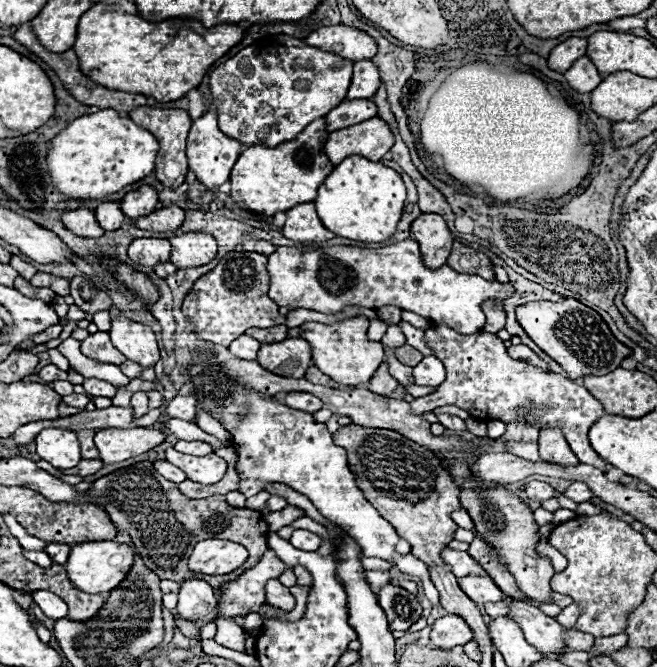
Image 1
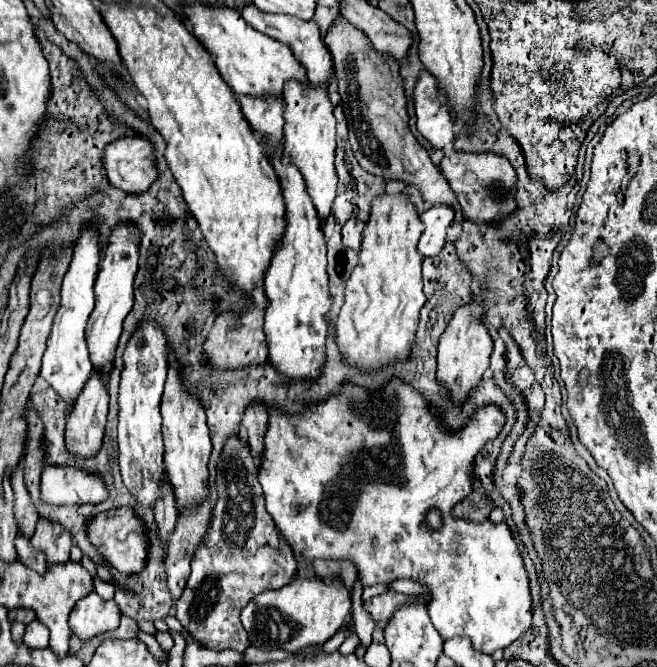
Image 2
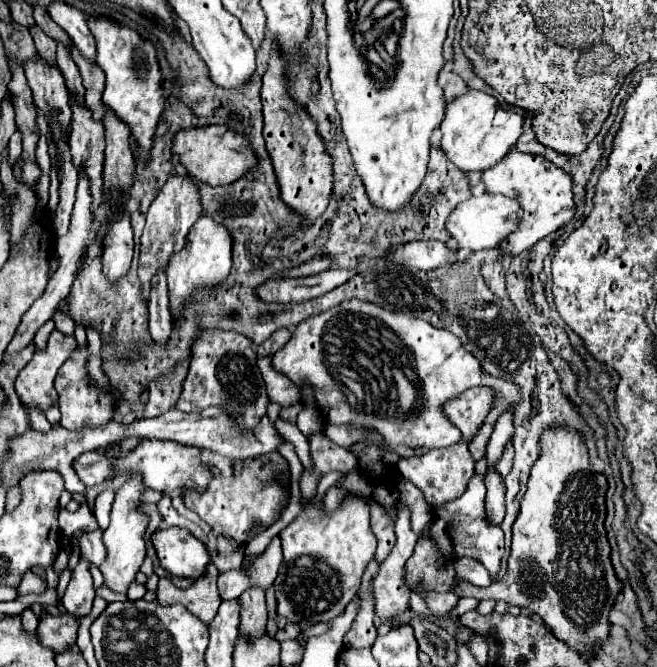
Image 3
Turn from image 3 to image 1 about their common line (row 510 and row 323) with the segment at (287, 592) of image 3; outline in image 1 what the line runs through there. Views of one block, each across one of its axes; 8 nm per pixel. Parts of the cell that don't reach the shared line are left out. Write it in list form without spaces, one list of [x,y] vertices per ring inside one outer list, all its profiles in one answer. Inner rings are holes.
[[[356,316],[346,318],[334,324],[320,324],[320,322],[306,322],[300,326],[300,338],[304,338],[312,348],[312,362],[328,374],[338,384],[366,384],[376,368],[384,362],[384,346],[380,342],[372,342],[366,336],[368,330],[368,318]]]

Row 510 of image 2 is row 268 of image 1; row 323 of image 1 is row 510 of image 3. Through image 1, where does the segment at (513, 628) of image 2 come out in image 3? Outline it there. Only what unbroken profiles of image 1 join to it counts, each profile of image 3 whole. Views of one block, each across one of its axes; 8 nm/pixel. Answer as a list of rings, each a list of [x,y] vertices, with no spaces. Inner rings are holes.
[[[480,474],[472,476],[466,492],[444,504],[444,508],[434,508],[434,522],[430,526],[430,540],[434,542],[434,546],[438,548],[438,552],[442,552],[442,556],[446,560],[454,560],[454,558],[474,558],[478,562],[484,564],[484,568],[490,572],[492,578],[496,578],[498,570],[500,570],[500,560],[504,556],[504,534],[502,528],[498,524],[488,522],[486,512],[484,512],[484,480]]]

